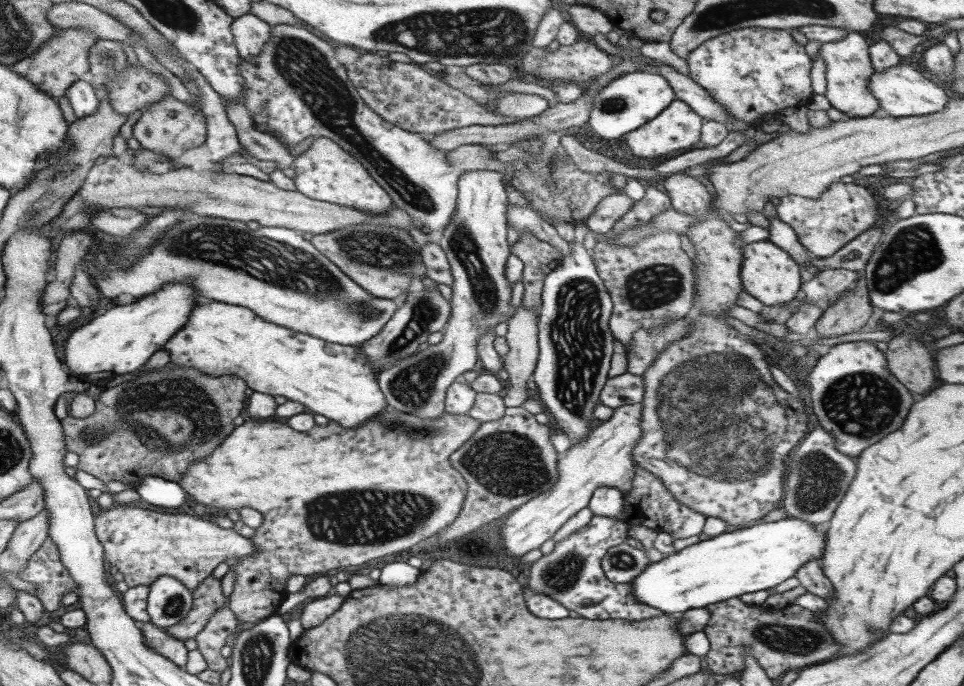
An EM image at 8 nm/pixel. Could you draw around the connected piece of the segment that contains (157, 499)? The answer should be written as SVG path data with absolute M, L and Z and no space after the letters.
M146 476L136 486L135 492L141 500L161 508L179 508L189 502L188 496L176 482L161 480L158 476Z

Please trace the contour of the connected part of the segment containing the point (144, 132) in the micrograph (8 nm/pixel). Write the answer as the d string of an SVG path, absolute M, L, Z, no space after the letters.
M165 97L149 105L131 126L132 137L147 150L165 155L169 161L188 148L203 144L206 139L205 119L197 105L190 106L173 97Z

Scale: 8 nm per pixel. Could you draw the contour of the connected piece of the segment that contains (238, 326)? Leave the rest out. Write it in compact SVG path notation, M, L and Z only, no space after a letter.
M196 297L195 307L189 313L189 320L181 332L176 332L162 346L168 352L168 364L177 366L195 366L203 370L203 374L213 374L210 377L233 375L245 381L252 391L269 396L284 396L313 410L313 414L321 414L327 420L337 422L343 428L355 428L382 412L388 404L378 387L376 372L364 358L364 354L356 348L333 344L313 338L308 334L293 332L284 326L265 322L251 310Z

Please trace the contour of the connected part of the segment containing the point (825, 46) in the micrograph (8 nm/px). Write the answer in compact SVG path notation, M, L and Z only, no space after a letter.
M847 31L843 38L833 42L823 43L818 49L818 55L825 63L826 91L823 95L836 108L851 117L868 117L880 106L874 96L867 90L866 82L872 71L868 45L863 36L855 31Z

